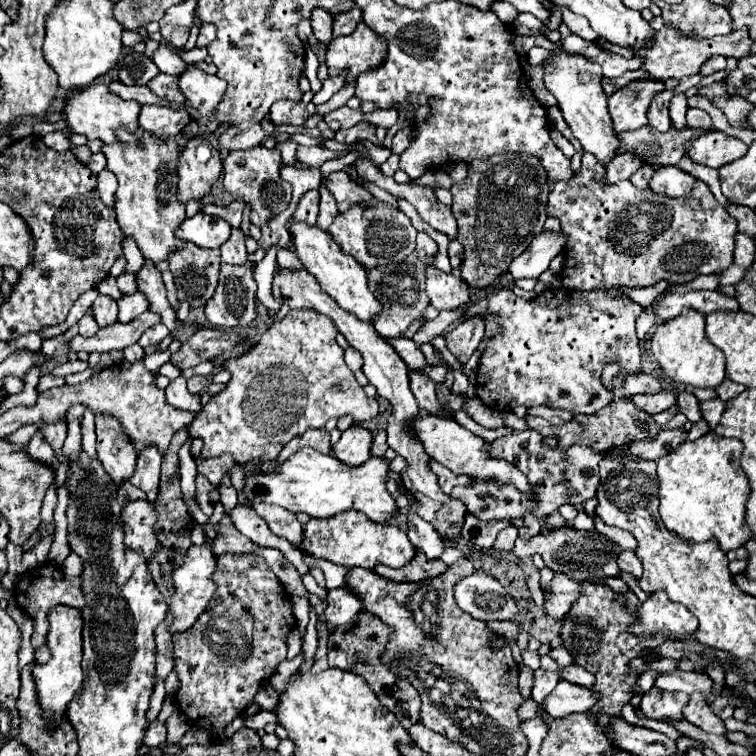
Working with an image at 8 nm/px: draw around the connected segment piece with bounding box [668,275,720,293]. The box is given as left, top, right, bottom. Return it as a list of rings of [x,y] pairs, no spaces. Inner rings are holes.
[[[700,275],[688,283],[682,283],[682,285],[670,285],[668,289],[676,291],[678,293],[684,293],[684,291],[690,291],[690,289],[716,289],[720,285],[720,275]]]

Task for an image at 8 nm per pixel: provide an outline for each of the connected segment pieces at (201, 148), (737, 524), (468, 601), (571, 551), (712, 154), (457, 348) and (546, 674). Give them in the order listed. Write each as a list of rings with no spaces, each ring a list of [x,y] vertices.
[[[192,137],[178,159],[178,199],[180,203],[186,203],[188,199],[202,199],[204,195],[208,195],[220,171],[222,171],[220,151],[208,139]]]
[[[710,431],[696,441],[684,441],[676,451],[658,459],[660,517],[668,531],[690,543],[716,537],[724,553],[742,547],[750,539],[750,527],[744,519],[750,487],[740,467],[742,449],[740,439],[720,437]]]
[[[476,571],[456,583],[456,603],[474,619],[512,621],[516,617],[516,601],[506,593],[502,583],[490,573]]]
[[[562,527],[562,529],[554,529],[554,531],[544,531],[534,539],[516,539],[512,555],[514,557],[530,557],[534,553],[544,555],[544,563],[546,567],[550,567],[552,571],[560,571],[566,573],[570,577],[576,579],[592,579],[592,577],[618,577],[620,569],[616,565],[616,555],[620,551],[620,545],[616,545],[614,541],[610,541],[608,537],[600,535],[598,531],[580,531],[580,529],[572,529],[572,527]]]
[[[708,131],[700,135],[690,147],[690,159],[700,165],[708,165],[720,169],[722,165],[744,157],[748,145],[736,137],[730,137],[722,131]]]
[[[472,315],[472,317],[466,317],[466,321],[462,321],[458,327],[446,333],[446,343],[448,343],[448,349],[462,363],[466,363],[482,337],[484,337],[484,319],[482,315]]]
[[[540,669],[534,671],[534,687],[532,687],[532,699],[534,701],[544,701],[552,689],[556,687],[558,683],[558,678],[560,678],[556,673],[552,671],[543,671],[543,674],[540,675]]]

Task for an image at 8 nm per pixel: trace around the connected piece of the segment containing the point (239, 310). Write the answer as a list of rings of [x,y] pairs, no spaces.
[[[222,263],[220,281],[212,299],[204,307],[206,319],[214,327],[246,327],[256,317],[256,281],[246,265]]]

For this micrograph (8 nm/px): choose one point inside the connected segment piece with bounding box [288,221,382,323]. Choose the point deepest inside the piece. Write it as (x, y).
(341, 276)

